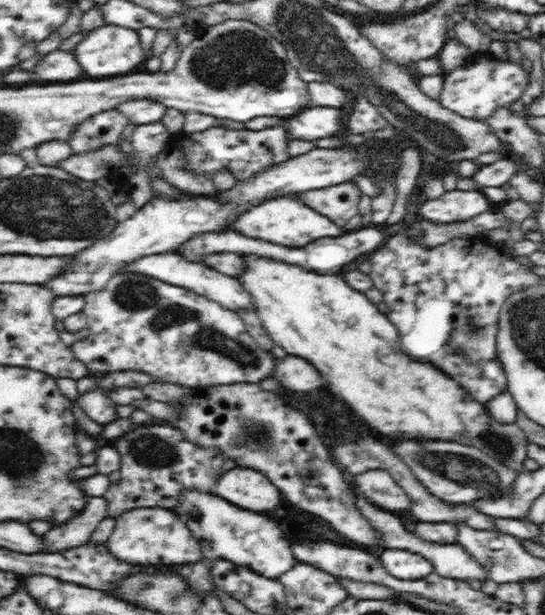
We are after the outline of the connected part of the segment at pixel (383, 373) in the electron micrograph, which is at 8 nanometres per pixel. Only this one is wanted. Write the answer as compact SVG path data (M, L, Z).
M246 254L241 257L242 259L242 271L238 273L237 281L241 283L245 293L254 301L254 307L256 314L258 314L259 321L265 327L268 335L272 338L275 345L283 347L290 355L304 357L308 359L310 363L314 363L314 367L320 371L320 375L330 383L330 389L340 397L344 399L354 411L356 415L360 415L364 421L370 427L378 429L384 436L395 437L398 441L402 439L412 439L414 441L445 441L446 443L458 443L459 445L466 445L467 447L476 447L479 451L486 452L488 456L498 460L504 466L508 466L511 470L516 471L517 475L521 470L523 461L527 458L527 443L528 439L522 428L515 423L506 424L498 423L487 415L484 403L478 403L470 398L470 395L466 394L465 390L462 390L455 383L453 379L447 377L443 371L440 371L431 363L416 363L412 361L408 355L402 353L401 341L399 337L398 328L388 319L387 315L380 313L378 307L371 303L366 297L364 292L359 292L356 288L350 287L350 284L346 282L343 274L318 274L316 272L310 272L300 265L288 264L280 260L274 260L274 258L262 258L262 256L256 256L256 254Z

